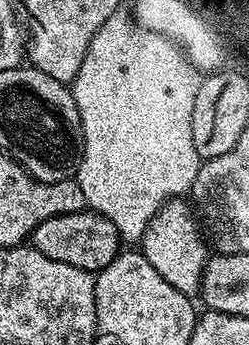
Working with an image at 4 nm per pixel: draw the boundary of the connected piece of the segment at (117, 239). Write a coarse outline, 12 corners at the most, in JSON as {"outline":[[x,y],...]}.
{"outline":[[89,207],[44,219],[32,247],[95,275],[123,245]]}

